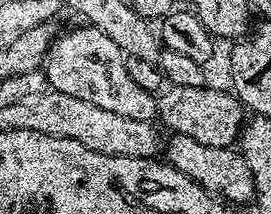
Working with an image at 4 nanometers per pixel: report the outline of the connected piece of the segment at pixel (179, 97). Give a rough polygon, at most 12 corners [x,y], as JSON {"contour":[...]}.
{"contour":[[170,85],[159,122],[208,147],[231,148],[244,124],[233,92]]}

